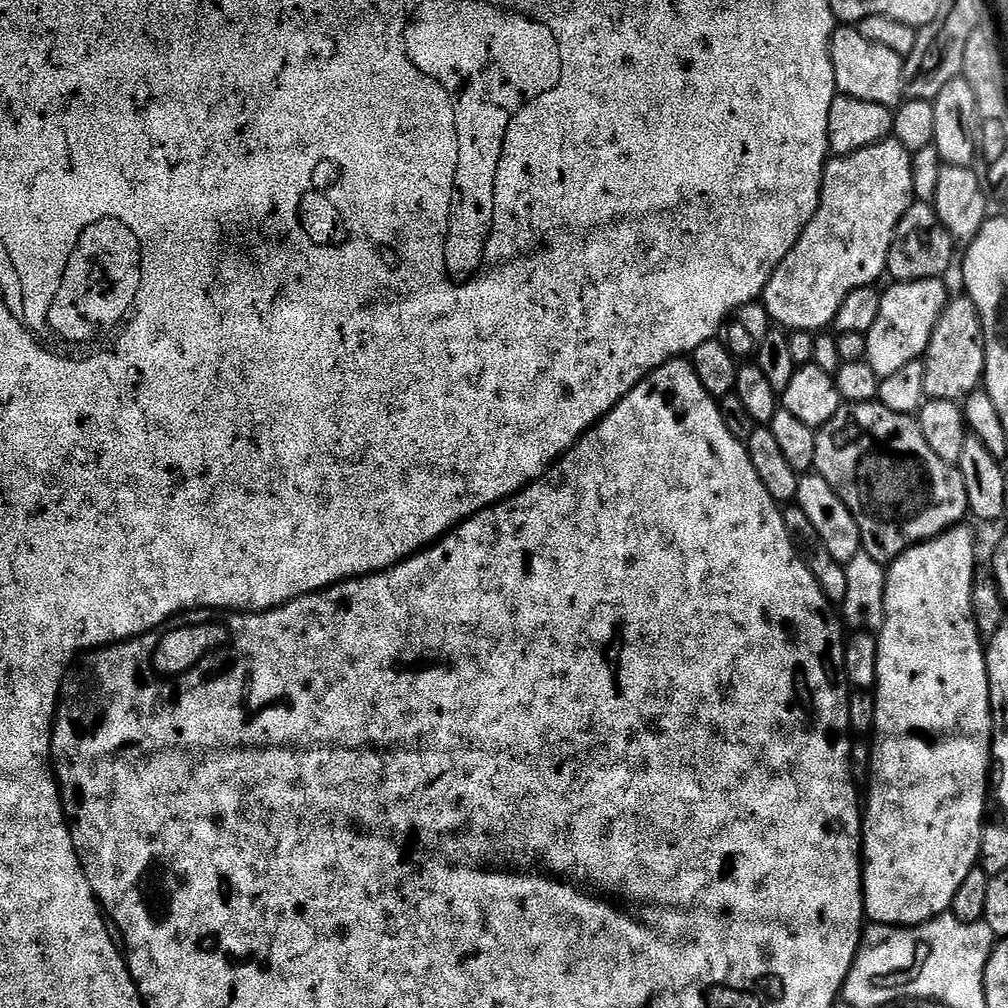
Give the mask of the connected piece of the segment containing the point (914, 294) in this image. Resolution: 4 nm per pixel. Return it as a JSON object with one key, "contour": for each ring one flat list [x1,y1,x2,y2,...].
{"contour":[[926,277,924,280,892,282,888,289,883,289,878,319,866,334,866,359,874,374,881,378,895,374,902,370,902,366,906,366,906,362,914,362,923,357,934,334,934,326,938,326,938,318,950,299,944,282,940,278]]}

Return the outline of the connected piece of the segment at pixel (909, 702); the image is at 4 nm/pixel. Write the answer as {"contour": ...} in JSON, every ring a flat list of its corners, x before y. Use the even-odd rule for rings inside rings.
{"contour":[[957,526,951,528,949,532,944,532,941,536,935,536,933,540,927,540,924,544,914,546,910,550,906,550,897,560,893,560,887,565,886,571,888,581,886,582,886,594,884,595,884,624,880,627,879,633,876,636,878,642,878,678,876,679,876,687,874,695,876,697,876,726,874,735,871,737,872,749,872,769,870,783,867,785,868,796,866,792,866,811,863,813,864,821,864,839,862,841,862,867,864,869,864,914,871,923,874,924,891,924,893,926,915,926,924,924,927,920,933,920,935,916,943,916,951,909,954,902,954,894,958,894,958,886,962,886,962,882,966,878,966,874,970,874,972,868,977,867,980,858,980,839,982,838,982,830,986,823,986,815,984,816,984,799,989,799,990,796,990,780,988,784,988,768,990,772,990,761,992,760,992,711,990,710,990,686,988,685,988,675,986,674,986,662,984,661,985,645,980,638,980,632,976,628,976,623,972,617,972,591,974,590,974,578,978,571,978,563,976,564,976,540,972,537,972,532,965,526]]}

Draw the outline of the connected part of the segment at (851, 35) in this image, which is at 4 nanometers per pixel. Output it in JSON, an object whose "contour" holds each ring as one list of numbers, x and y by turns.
{"contour":[[837,26,832,35,830,58,834,66,834,82,839,95,858,98,862,102,878,102,890,109,900,107,905,99,902,70,905,57,892,48,871,40,856,26]]}

